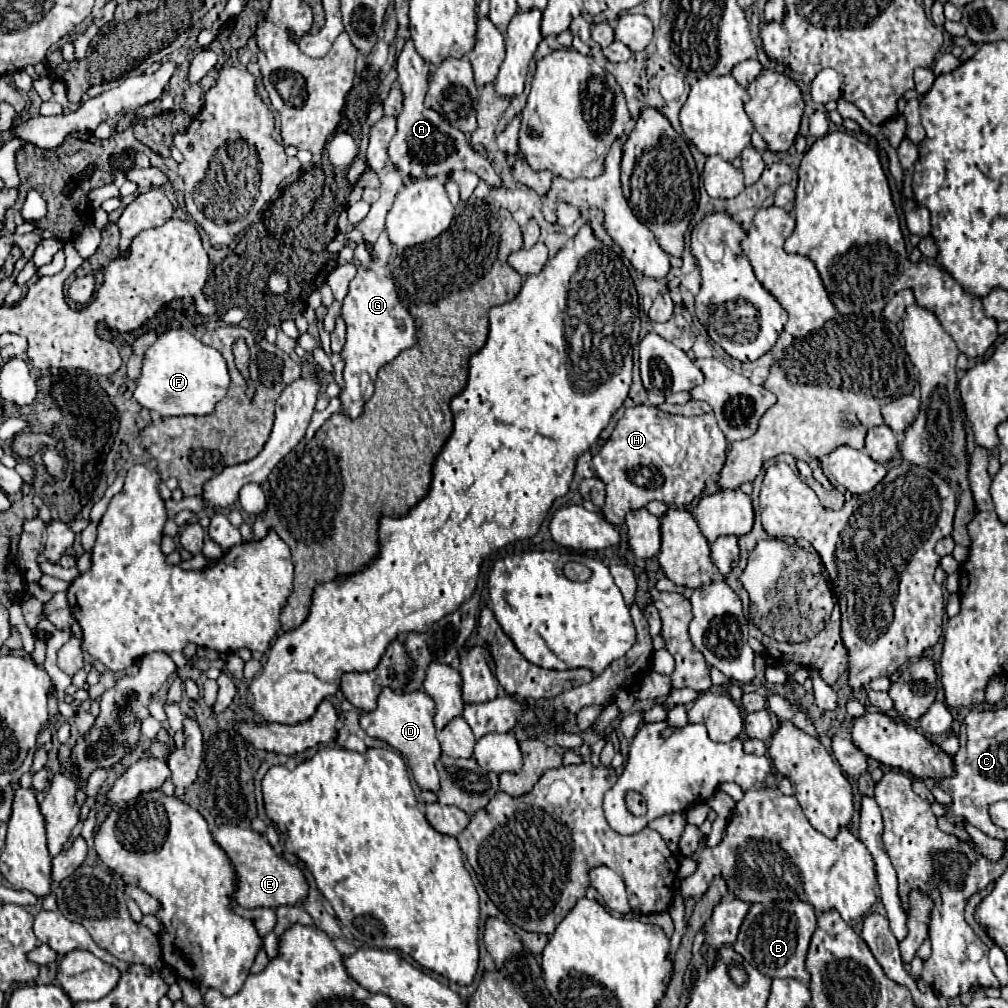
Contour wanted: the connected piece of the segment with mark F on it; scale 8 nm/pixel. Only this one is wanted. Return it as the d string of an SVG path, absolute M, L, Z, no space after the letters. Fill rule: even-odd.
M174 329L158 337L144 355L142 375L134 389L134 399L144 407L154 421L162 417L184 415L212 415L216 405L226 397L230 387L230 375L224 357L202 345L186 329Z

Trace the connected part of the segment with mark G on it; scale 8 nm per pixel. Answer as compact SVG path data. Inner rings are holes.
M382 233L374 245L370 267L362 267L356 261L356 277L350 281L348 295L344 299L342 307L342 319L346 323L346 343L342 349L344 359L344 387L340 391L342 409L350 419L358 419L364 411L366 401L374 393L374 379L378 371L394 361L404 349L410 349L418 343L416 323L414 317L404 309L404 305L398 299L396 283L388 271L388 259L394 253L394 247L390 245L386 233Z

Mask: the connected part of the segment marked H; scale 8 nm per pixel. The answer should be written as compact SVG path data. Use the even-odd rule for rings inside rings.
M638 405L626 409L622 419L616 423L610 439L592 459L594 473L606 485L606 505L602 507L602 513L606 515L606 519L610 519L610 523L622 525L628 511L642 509L650 501L664 501L676 507L690 505L696 497L704 493L710 479L712 481L718 479L726 461L726 449L728 443L712 413L704 413L698 417L684 417L684 415L664 413L652 405Z

